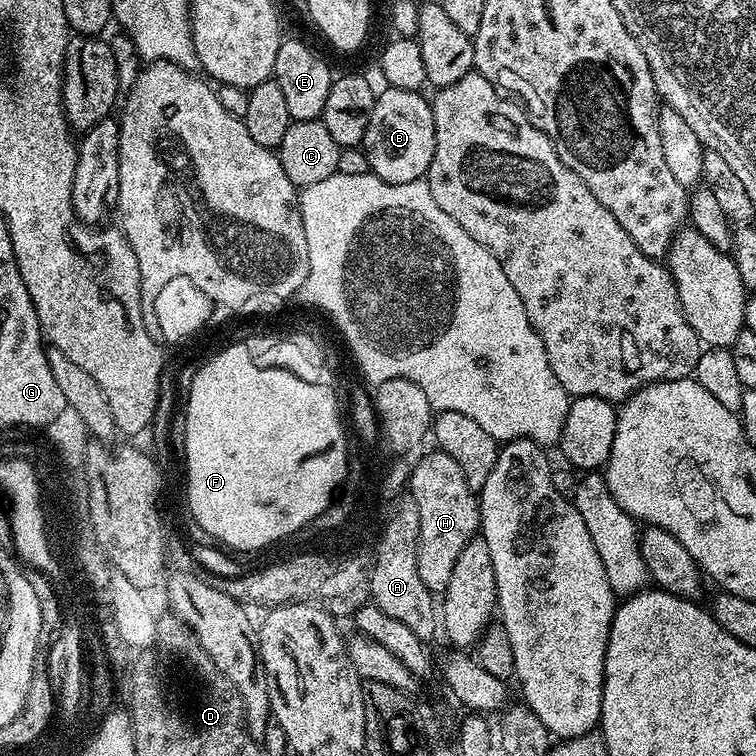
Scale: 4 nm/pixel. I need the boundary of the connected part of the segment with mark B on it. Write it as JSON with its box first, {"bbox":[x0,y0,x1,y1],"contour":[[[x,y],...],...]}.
{"bbox":[362,87,434,184],"contour":[[[385,87],[376,97],[370,122],[366,126],[364,143],[362,145],[366,158],[368,159],[369,173],[382,182],[391,184],[405,184],[415,180],[423,180],[428,175],[430,158],[434,158],[434,114],[429,97],[420,92],[410,90],[398,90],[397,88]]]}

